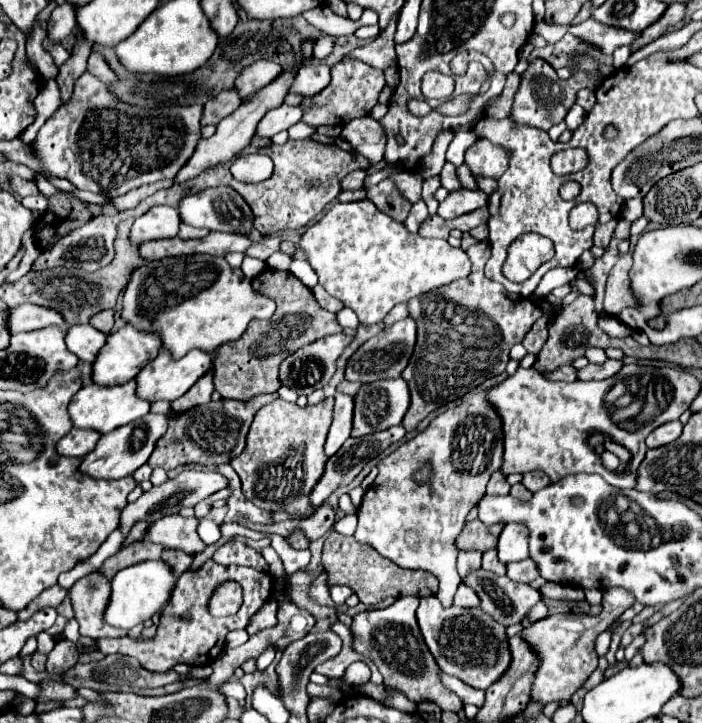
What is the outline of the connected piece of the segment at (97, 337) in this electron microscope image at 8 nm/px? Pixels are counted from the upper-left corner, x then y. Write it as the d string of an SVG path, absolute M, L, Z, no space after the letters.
M90 324L70 326L66 332L66 346L84 362L94 362L98 350L104 346L106 334L96 330Z

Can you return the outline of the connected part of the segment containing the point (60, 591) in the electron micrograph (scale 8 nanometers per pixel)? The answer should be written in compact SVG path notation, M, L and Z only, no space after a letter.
M52 586L52 588L44 590L34 602L30 602L26 608L22 608L22 610L18 612L18 620L28 620L36 610L46 608L46 606L54 606L54 608L56 608L56 606L64 600L66 594L68 594L68 592L64 592L64 588L60 588L60 586Z

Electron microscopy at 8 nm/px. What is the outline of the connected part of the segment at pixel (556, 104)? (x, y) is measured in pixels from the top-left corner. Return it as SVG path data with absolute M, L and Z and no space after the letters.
M534 58L528 62L526 72L520 76L520 86L514 96L514 106L510 112L510 120L524 126L534 126L540 130L550 130L554 124L560 124L564 116L568 114L570 106L576 100L576 92L580 88L590 88L590 82L582 82L578 74L574 74L570 80L558 78L556 70L542 58Z

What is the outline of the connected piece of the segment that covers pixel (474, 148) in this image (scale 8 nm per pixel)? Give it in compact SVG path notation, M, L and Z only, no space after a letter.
M478 138L466 150L466 164L472 174L498 180L504 174L504 170L508 170L510 154L504 146L492 144L488 142L488 138Z

